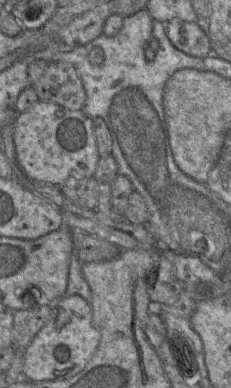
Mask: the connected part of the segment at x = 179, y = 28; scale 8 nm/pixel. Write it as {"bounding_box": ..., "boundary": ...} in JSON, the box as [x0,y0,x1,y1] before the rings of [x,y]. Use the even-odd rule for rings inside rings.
{"bounding_box":[164,19,214,59],"boundary":[[[172,19],[164,23],[164,29],[173,46],[182,52],[201,59],[211,53],[214,54],[207,34],[206,23]]]}

